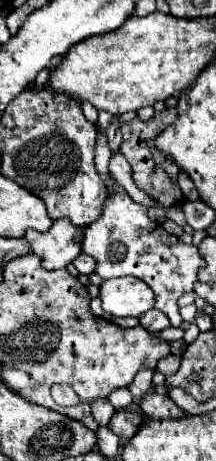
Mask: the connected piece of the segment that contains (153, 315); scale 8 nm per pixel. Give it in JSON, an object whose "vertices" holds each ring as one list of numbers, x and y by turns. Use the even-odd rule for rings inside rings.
{"vertices":[[150,309,150,311,146,311,144,315,140,315,140,325,142,325,146,331,150,331,150,333,160,333,160,331,164,331,166,327,170,327,168,317,166,317,162,311,158,311,158,309]]}

